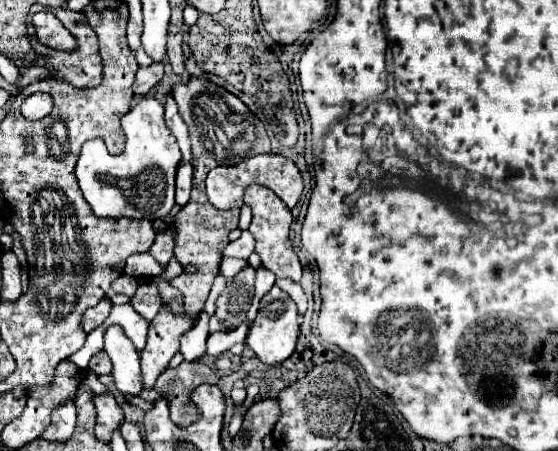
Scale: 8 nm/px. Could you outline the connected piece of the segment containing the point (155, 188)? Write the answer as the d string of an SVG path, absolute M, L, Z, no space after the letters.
M142 98L124 118L122 130L126 136L124 152L112 156L102 140L90 140L82 146L76 164L80 190L98 218L134 218L156 220L168 216L174 206L176 170L182 160L180 148L168 126L164 124L164 106L156 98Z

